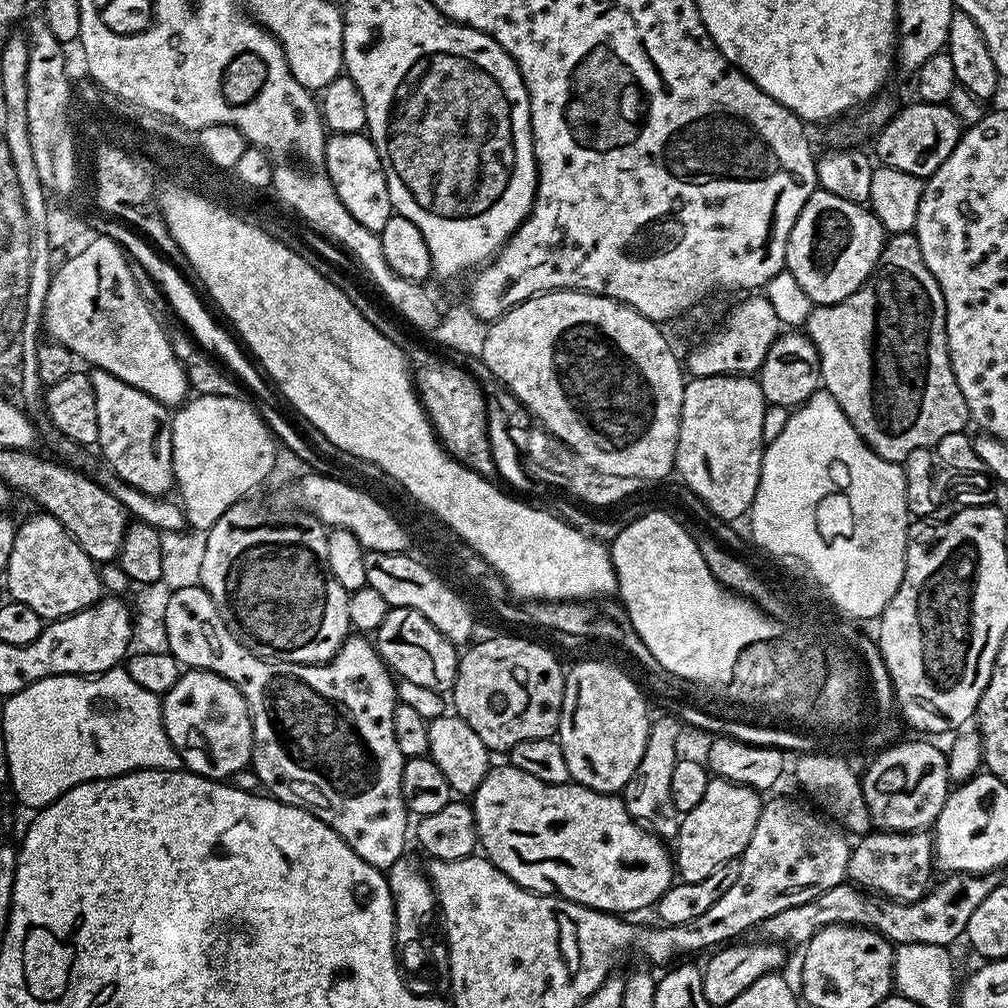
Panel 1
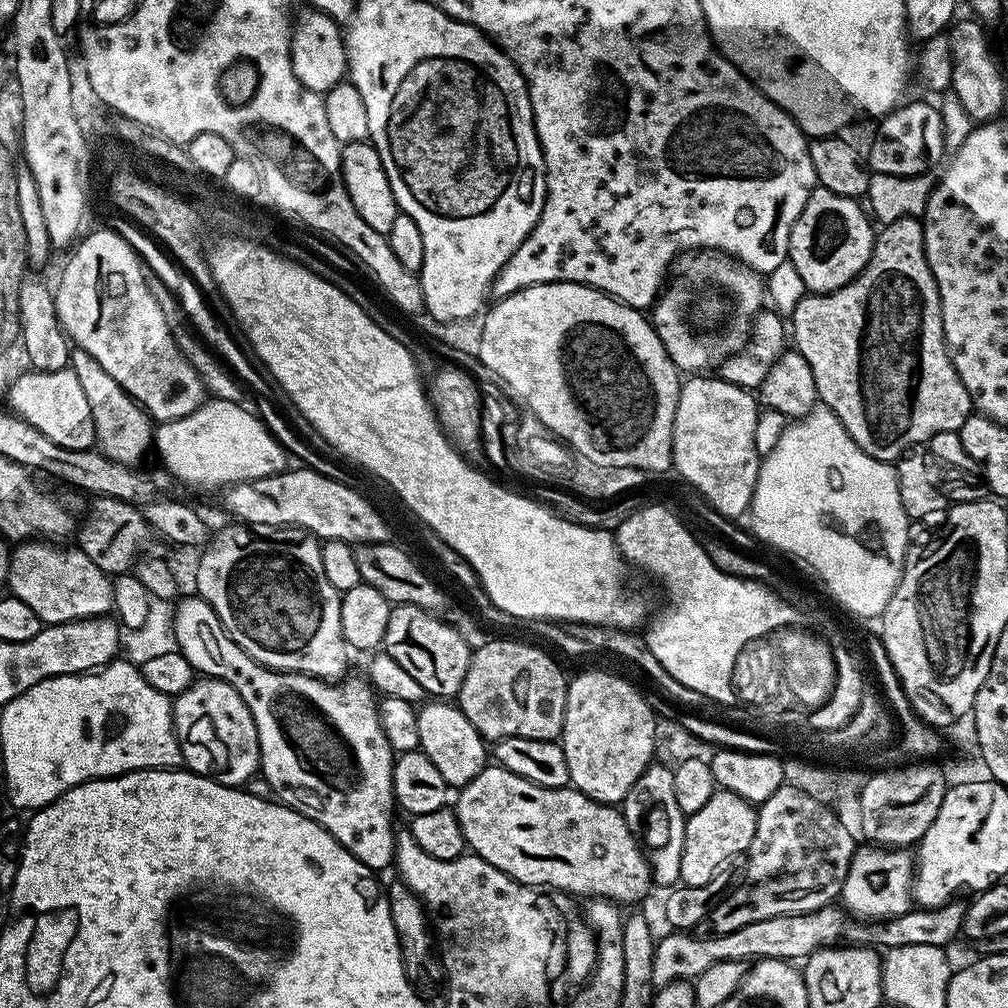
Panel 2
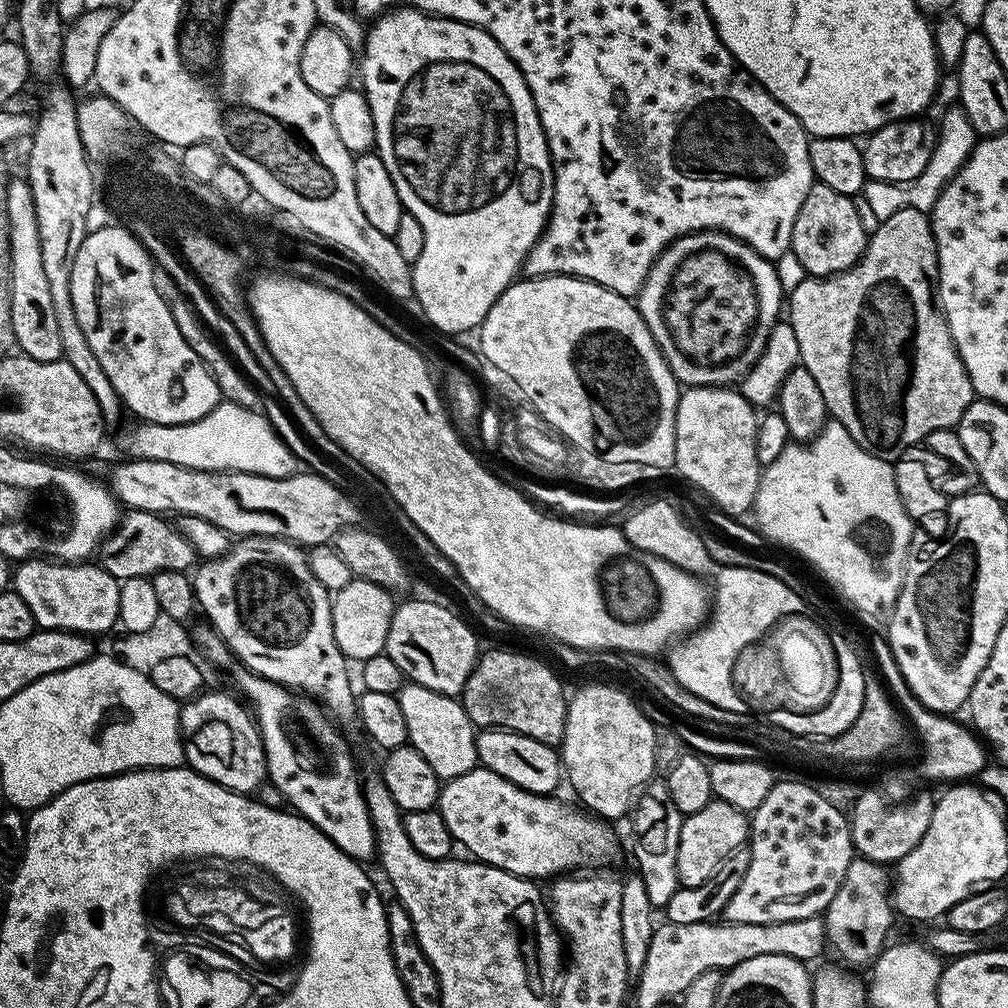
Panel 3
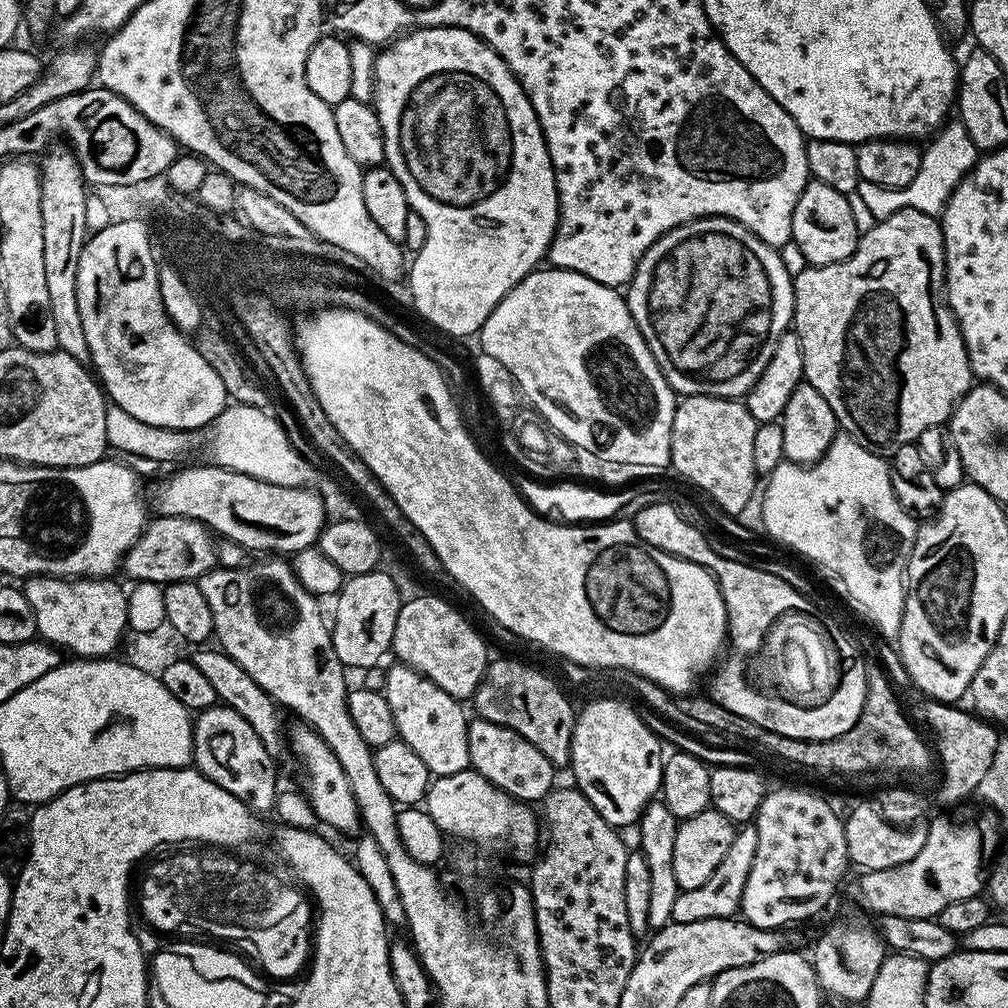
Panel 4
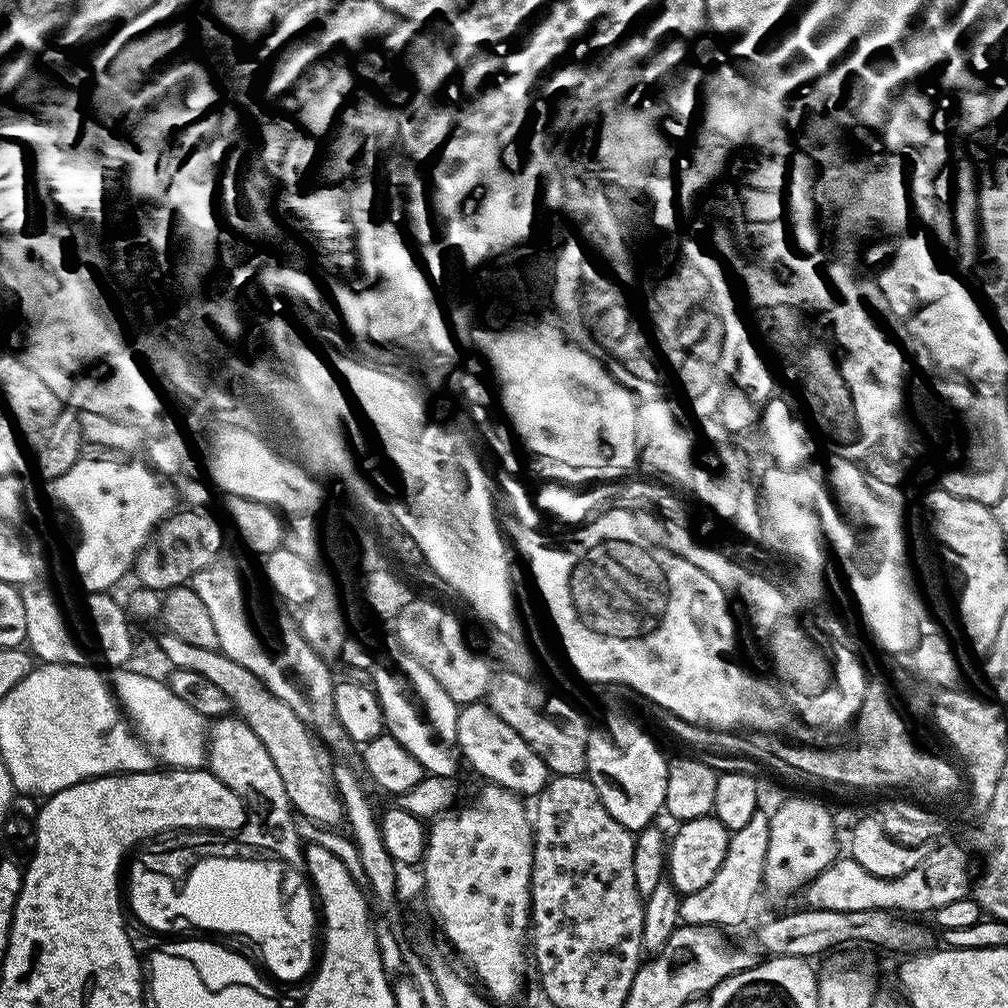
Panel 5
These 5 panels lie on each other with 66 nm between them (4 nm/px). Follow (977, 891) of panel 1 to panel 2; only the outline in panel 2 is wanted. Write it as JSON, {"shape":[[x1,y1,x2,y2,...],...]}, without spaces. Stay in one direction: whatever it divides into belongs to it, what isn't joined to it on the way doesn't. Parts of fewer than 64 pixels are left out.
{"shape":[[952,898,940,908,920,908,901,916,871,922,849,914,843,907,829,906,812,912,790,913,750,922,750,926,742,926,742,930,734,930,721,936,715,934,692,936,696,934,688,930,672,930,669,931,669,936,659,937,656,940,652,982,656,988,665,988,676,980,692,982,710,966,714,966,714,962,727,960,803,962,818,949,836,946,841,942,847,942,852,946,879,946,884,950,898,946,944,948,956,935,958,937,961,935,965,911,965,905,963,903,960,905,956,898]]}

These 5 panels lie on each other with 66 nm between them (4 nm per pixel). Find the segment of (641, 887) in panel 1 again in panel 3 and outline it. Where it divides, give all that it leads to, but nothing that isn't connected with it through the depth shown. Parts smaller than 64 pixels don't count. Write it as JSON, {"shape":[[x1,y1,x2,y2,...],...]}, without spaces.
{"shape":[[477,766,441,787,438,810,442,814,442,822,446,822,446,830,450,830,453,841,459,847,461,844,468,851,465,853,471,854,479,863,493,864,495,868,515,876,556,878,577,870,596,870,608,866,620,852,616,836,612,833,613,825,579,807,571,808,556,798,552,794,539,796,522,790,506,782,506,778,494,774,494,770]]}

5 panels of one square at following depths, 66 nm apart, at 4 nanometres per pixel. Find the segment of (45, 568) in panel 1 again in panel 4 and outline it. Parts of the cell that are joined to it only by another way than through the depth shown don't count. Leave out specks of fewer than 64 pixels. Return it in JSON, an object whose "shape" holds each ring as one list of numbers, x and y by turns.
{"shape":[[30,576,23,581,22,591,30,610,34,610,39,639,56,645,76,658,108,658,125,639,128,628,128,597,112,578,61,578,59,576]]}

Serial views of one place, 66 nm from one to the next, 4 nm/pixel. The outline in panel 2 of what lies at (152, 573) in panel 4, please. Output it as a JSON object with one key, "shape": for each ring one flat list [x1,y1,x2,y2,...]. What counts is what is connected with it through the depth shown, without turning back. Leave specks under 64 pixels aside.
{"shape":[[101,496,91,502,93,504,88,512,88,521,85,524,83,521,78,528,78,547,86,554,86,558,90,558,90,562,94,562,94,566,98,566,98,570,115,578,127,573,147,549,144,547,148,544,150,527,135,503,113,496]]}

